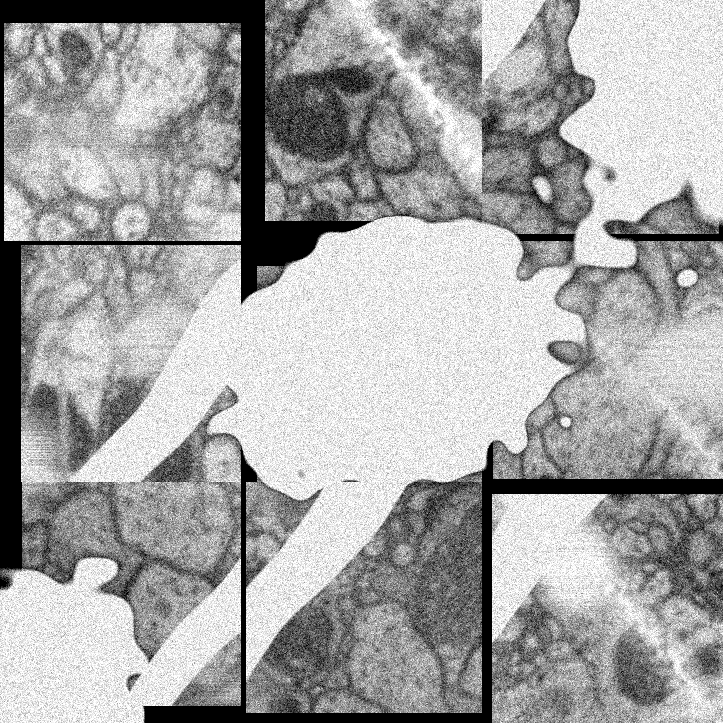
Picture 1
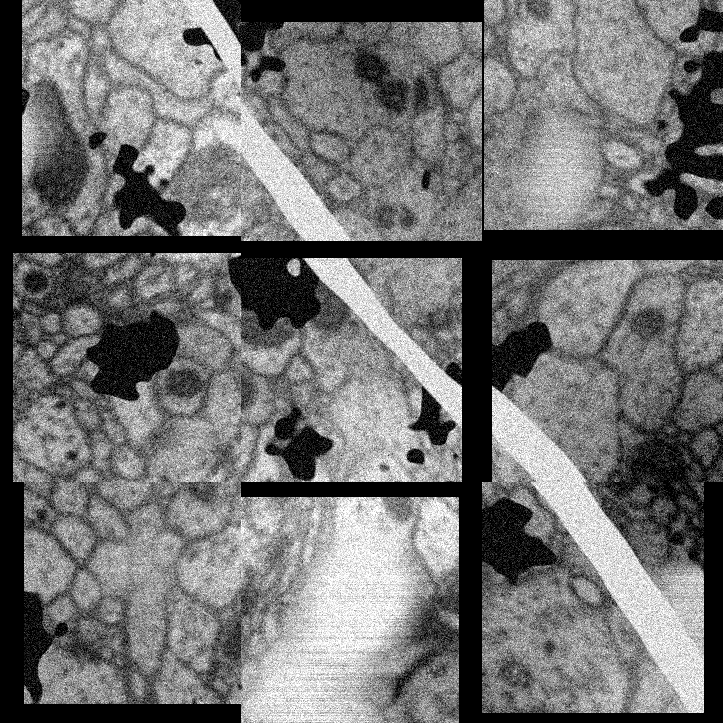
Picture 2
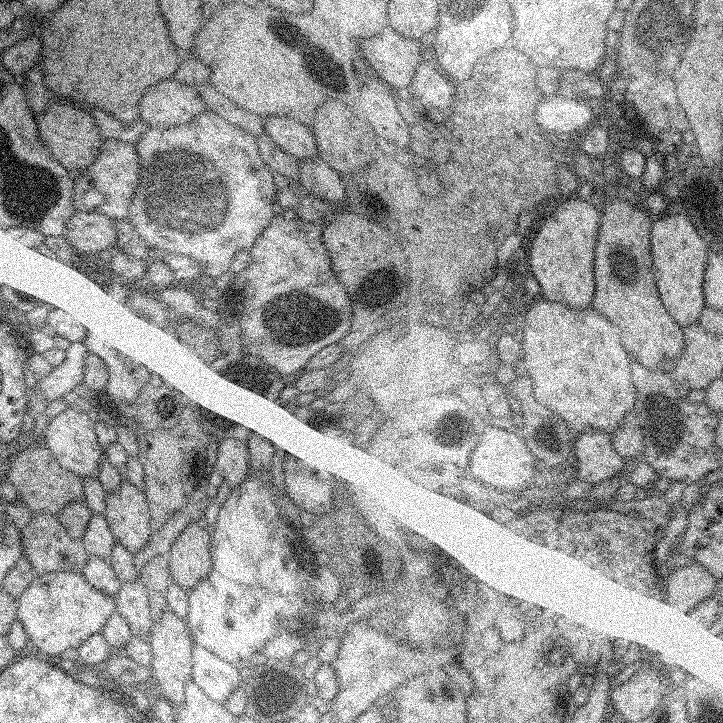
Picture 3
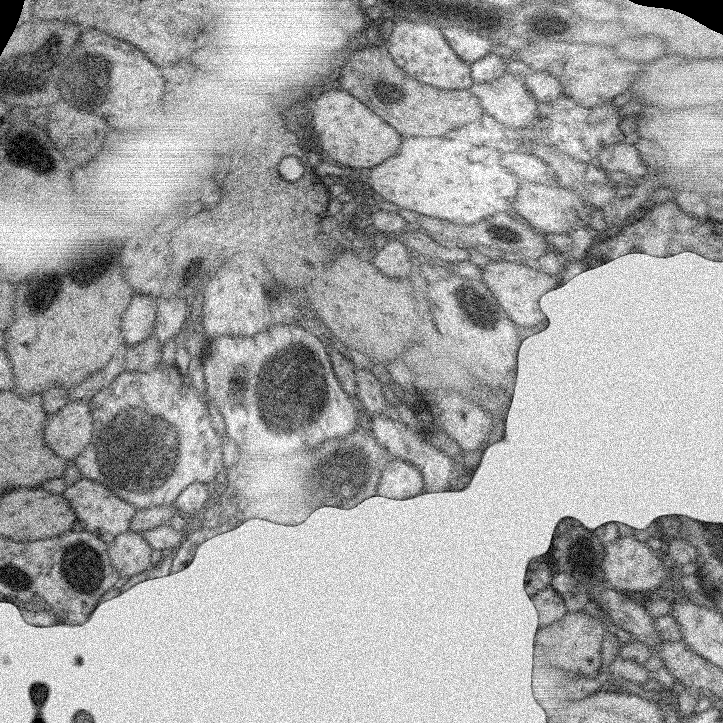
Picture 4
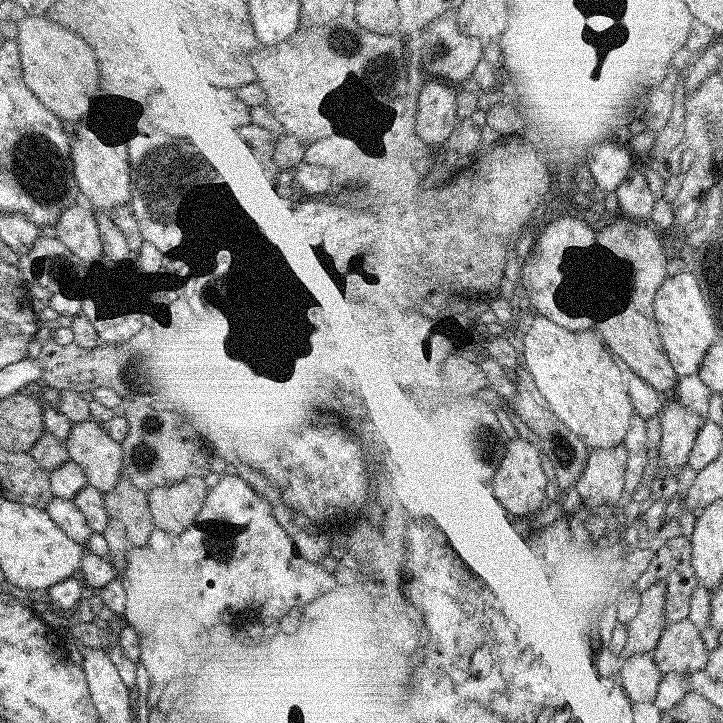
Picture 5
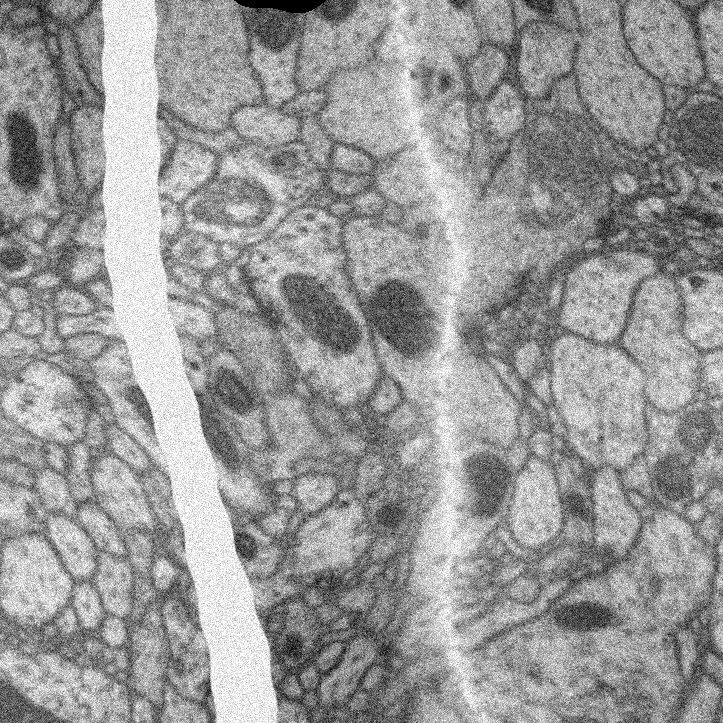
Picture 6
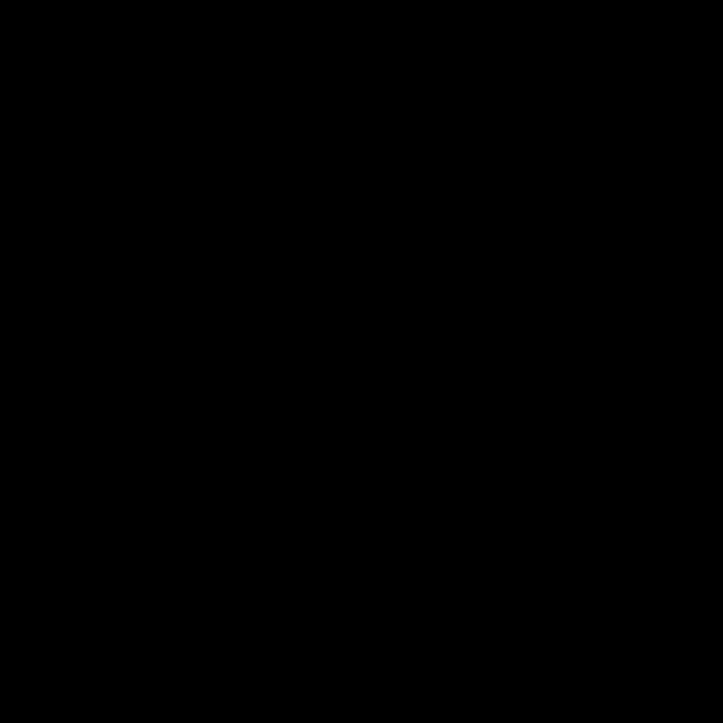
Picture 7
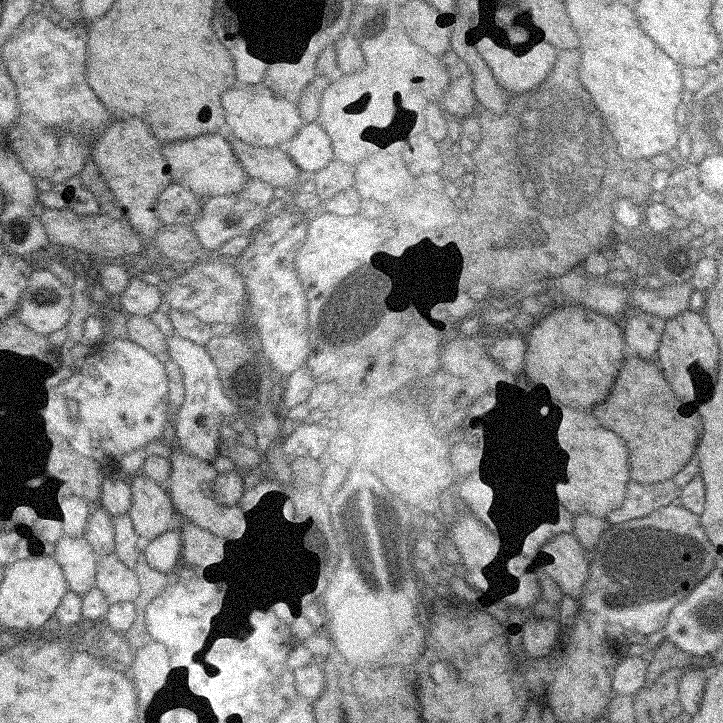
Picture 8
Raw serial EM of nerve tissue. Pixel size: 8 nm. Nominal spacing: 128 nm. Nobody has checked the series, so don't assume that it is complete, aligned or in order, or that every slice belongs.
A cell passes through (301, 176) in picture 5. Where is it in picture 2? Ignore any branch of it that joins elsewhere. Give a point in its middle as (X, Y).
(342, 189)

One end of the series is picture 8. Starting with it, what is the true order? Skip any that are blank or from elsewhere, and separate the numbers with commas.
8, 1, 6, 2, 3, 4, 5

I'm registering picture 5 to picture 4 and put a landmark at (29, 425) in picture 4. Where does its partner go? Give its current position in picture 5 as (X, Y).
(222, 76)

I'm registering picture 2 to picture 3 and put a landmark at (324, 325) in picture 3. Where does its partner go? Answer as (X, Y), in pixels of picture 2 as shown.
(284, 327)

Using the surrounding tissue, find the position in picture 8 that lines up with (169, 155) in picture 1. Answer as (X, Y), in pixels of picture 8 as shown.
(88, 339)

